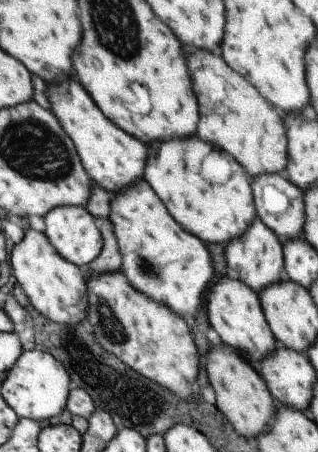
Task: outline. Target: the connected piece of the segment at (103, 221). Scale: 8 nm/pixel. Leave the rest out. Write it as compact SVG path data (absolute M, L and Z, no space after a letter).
M100 218L97 222L101 231L103 246L96 259L84 268L87 279L94 274L113 272L121 269L122 258L115 233L113 232L112 222L109 218Z

